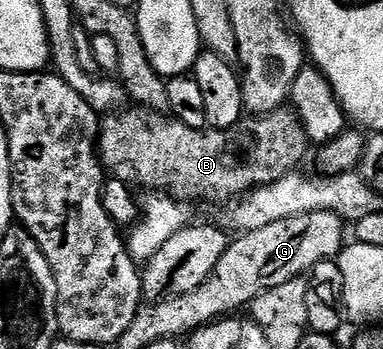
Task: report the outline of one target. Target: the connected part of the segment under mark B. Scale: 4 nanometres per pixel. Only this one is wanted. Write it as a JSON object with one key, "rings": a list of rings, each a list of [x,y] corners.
{"rings":[[[129,106],[114,111],[101,120],[97,150],[102,168],[112,179],[121,180],[130,186],[141,183],[143,187],[149,188],[145,190],[164,190],[182,201],[194,202],[193,200],[205,199],[232,201],[254,188],[273,184],[288,172],[298,171],[302,167],[301,159],[311,151],[311,145],[301,119],[296,112],[285,106],[276,108],[265,116],[243,118],[230,128],[192,128],[170,118],[164,112]]]}

